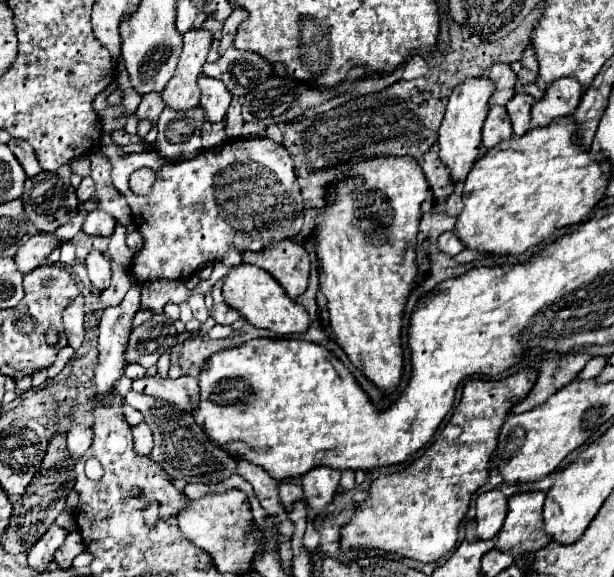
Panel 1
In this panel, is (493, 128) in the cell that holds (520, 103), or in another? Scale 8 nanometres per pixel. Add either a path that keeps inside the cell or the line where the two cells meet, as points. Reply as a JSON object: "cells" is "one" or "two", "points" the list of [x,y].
{"cells":"two","points":[[506,106],[506,111],[508,112],[513,127],[514,137]]}

